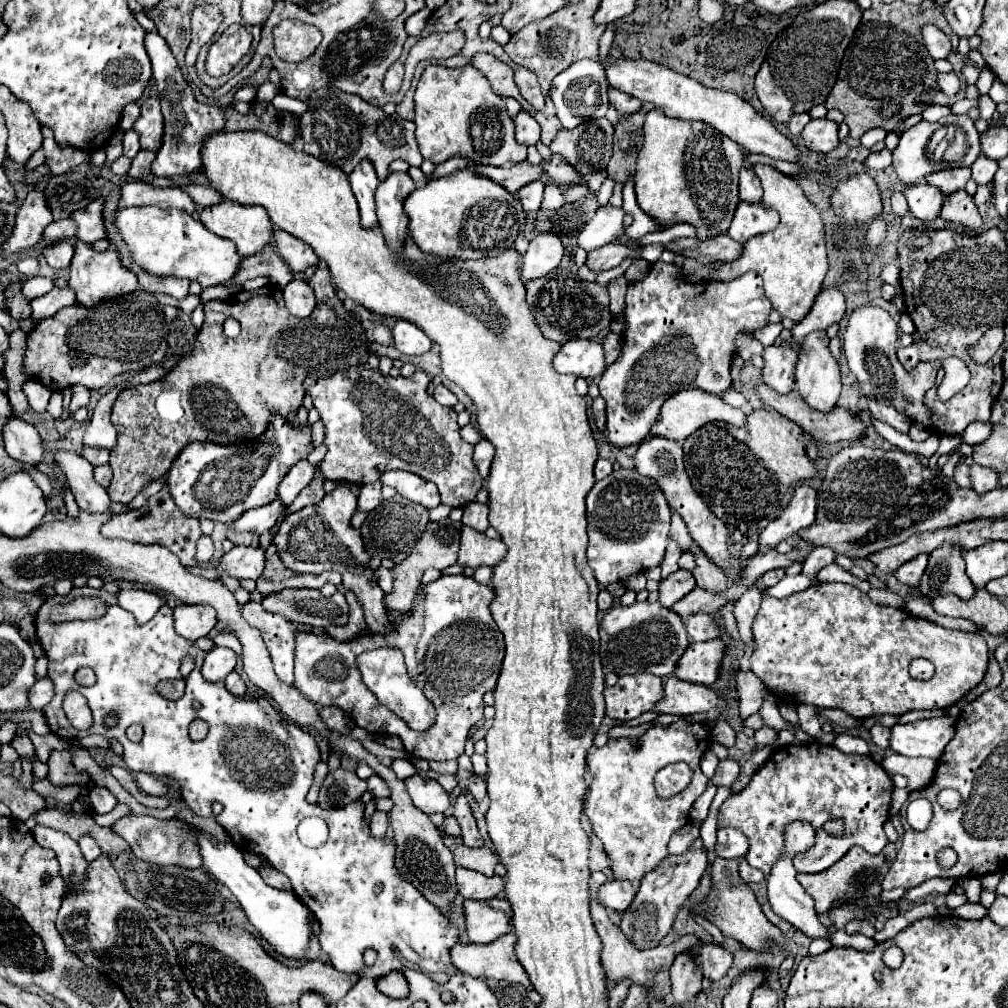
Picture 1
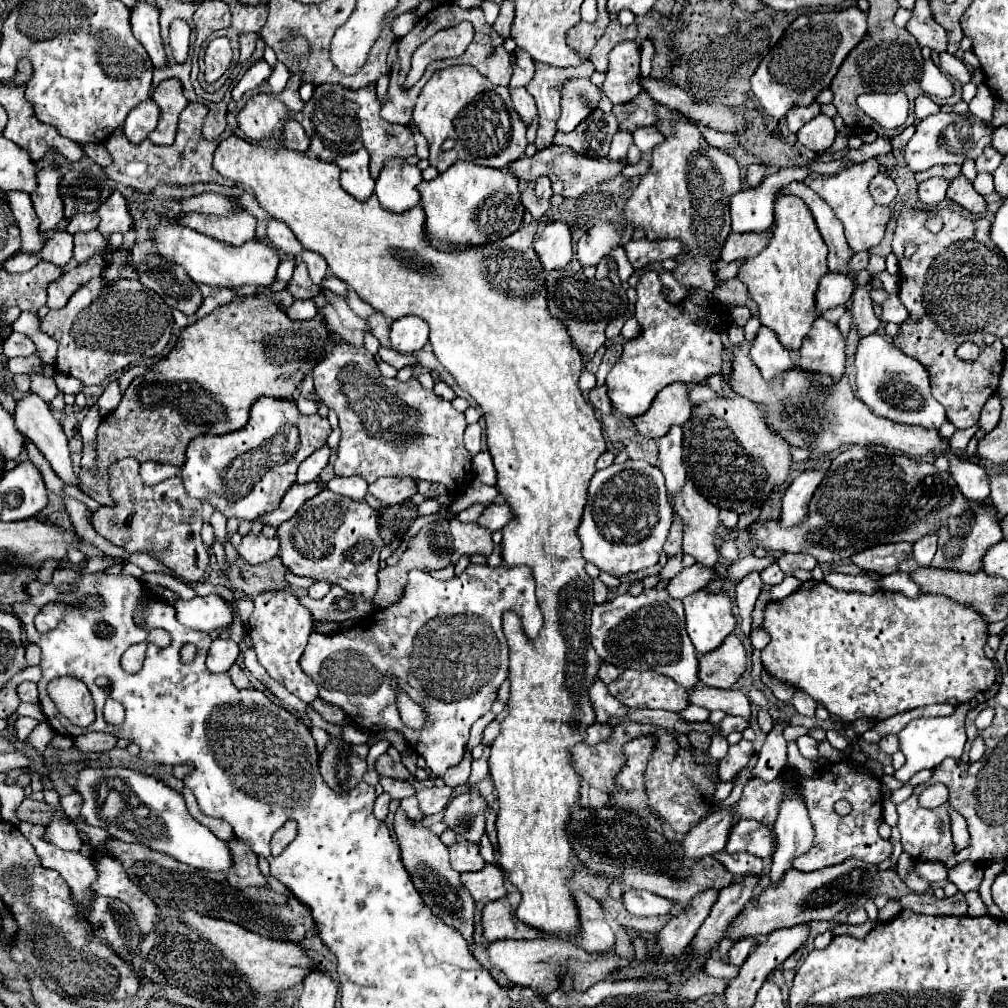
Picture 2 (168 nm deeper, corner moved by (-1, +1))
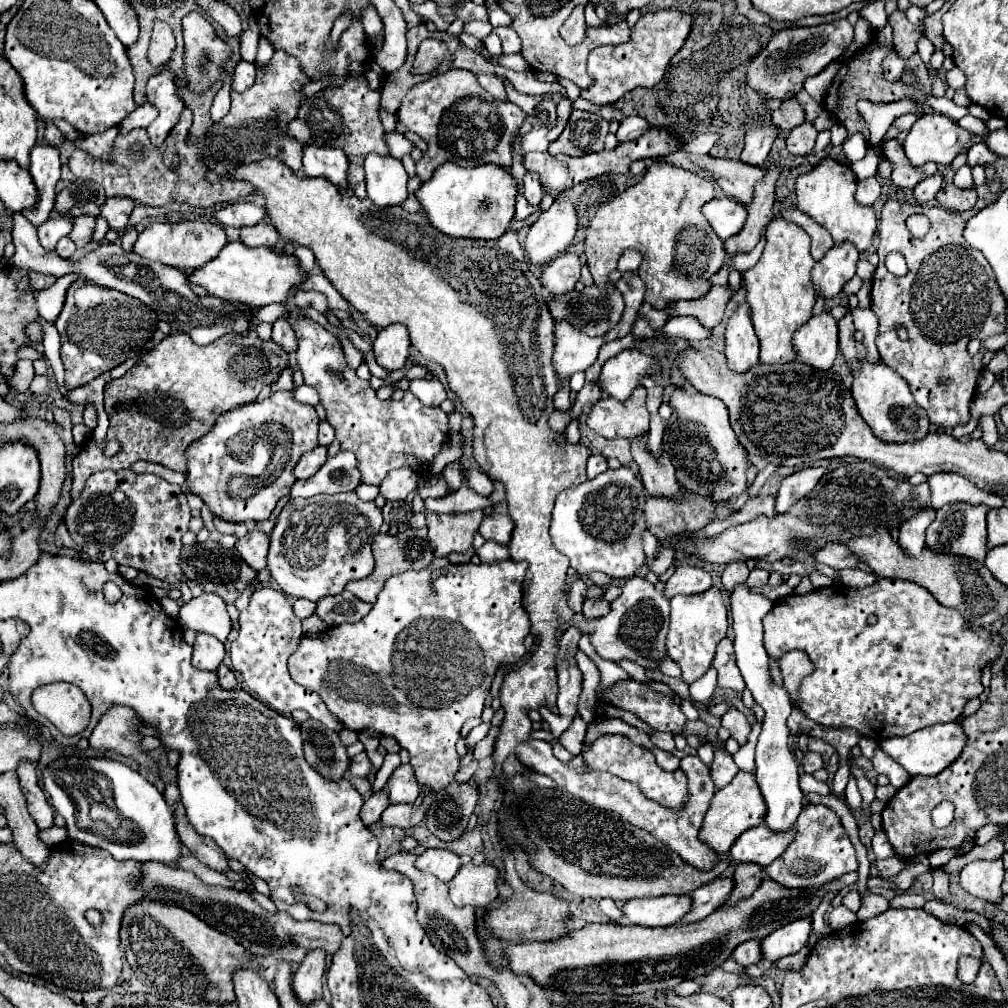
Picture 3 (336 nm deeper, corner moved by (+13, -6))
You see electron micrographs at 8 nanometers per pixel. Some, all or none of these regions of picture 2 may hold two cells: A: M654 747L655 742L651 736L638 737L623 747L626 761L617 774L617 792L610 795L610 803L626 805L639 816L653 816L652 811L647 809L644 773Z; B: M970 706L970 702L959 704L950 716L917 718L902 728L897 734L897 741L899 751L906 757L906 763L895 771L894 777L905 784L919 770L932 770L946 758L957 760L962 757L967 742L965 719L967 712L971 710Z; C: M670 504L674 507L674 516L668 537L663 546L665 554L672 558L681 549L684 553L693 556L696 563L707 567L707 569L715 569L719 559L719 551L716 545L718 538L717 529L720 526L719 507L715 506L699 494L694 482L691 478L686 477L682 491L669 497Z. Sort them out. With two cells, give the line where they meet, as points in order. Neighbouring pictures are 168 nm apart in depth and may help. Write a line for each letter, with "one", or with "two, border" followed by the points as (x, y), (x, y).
A: one
B: one
C: two, border (674, 513), (684, 523), (682, 548)

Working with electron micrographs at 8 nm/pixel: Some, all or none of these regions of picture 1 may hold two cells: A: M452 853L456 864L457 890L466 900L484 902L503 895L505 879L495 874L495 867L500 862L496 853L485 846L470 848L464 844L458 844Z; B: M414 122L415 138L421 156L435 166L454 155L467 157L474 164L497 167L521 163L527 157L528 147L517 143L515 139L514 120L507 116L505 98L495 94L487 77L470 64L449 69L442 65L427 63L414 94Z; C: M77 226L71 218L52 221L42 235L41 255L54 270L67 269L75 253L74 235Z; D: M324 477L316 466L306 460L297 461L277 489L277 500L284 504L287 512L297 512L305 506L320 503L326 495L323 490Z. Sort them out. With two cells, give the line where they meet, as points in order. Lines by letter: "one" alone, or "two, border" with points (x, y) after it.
A: two, border (456, 866), (464, 866), (490, 877), (495, 875)
B: one
C: two, border (72, 240), (60, 240), (43, 246)
D: two, border (317, 471), (310, 482), (288, 505), (288, 508)

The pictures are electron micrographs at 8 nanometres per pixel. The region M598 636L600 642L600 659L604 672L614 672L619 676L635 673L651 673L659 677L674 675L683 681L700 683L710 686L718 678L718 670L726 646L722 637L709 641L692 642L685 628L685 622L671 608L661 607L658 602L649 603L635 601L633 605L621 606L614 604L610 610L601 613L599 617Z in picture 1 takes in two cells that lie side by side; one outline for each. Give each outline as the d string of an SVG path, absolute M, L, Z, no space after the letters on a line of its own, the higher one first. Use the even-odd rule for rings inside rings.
M636 600L633 605L628 606L614 604L610 610L601 613L599 622L598 636L602 667L605 673L612 671L619 676L641 672L655 674L662 678L672 676L676 670L677 661L681 655L685 654L691 641L685 628L685 622L680 619L680 615L676 615L671 608L661 607L658 602L649 603L648 600L643 602Z
M722 637L692 642L676 663L674 676L683 681L710 686L718 678L718 670L726 646Z

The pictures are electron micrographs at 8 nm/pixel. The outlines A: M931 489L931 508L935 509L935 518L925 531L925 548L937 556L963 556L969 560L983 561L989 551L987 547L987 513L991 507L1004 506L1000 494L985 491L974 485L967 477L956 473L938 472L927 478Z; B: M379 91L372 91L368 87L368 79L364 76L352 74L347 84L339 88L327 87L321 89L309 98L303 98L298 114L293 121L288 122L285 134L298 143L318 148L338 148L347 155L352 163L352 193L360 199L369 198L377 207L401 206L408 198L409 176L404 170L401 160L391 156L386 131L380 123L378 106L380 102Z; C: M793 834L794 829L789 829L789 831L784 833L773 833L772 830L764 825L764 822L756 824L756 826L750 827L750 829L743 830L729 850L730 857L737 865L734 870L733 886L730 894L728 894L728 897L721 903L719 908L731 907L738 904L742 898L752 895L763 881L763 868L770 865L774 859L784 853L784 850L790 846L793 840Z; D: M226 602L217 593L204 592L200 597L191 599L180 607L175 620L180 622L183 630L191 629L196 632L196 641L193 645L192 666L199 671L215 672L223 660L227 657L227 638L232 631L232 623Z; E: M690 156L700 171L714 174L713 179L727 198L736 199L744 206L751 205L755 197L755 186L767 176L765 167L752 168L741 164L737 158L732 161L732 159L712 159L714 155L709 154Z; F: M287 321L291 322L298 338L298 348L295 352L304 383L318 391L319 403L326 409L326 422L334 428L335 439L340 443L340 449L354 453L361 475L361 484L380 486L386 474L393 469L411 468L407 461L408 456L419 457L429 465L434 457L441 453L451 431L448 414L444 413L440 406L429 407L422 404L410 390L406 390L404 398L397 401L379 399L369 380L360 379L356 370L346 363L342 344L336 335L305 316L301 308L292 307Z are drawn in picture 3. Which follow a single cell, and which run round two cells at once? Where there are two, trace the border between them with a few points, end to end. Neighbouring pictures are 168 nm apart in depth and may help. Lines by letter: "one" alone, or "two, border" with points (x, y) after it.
A: two, border (988, 508), (984, 504), (953, 503), (944, 504), (935, 510)
B: two, border (390, 156), (371, 152), (363, 160), (364, 184), (367, 197)
C: two, border (737, 864), (740, 862), (752, 862), (763, 867)
D: two, border (197, 633), (204, 632), (212, 635), (226, 645)
E: one
F: one

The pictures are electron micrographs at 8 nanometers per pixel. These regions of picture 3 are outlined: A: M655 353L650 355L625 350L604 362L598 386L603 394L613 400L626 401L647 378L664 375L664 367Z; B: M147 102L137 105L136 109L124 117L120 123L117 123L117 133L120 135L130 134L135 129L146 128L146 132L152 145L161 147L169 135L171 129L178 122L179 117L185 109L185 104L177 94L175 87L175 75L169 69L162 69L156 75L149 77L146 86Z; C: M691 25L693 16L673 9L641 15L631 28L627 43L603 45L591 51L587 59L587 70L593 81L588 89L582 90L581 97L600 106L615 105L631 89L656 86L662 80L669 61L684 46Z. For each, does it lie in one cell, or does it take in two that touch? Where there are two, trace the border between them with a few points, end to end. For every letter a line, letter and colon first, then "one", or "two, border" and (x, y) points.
A: one
B: two, border (147, 102), (157, 111), (157, 115), (147, 128)
C: one

